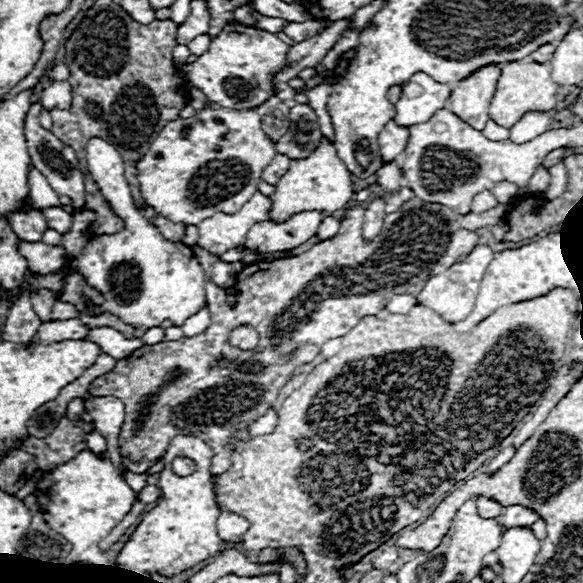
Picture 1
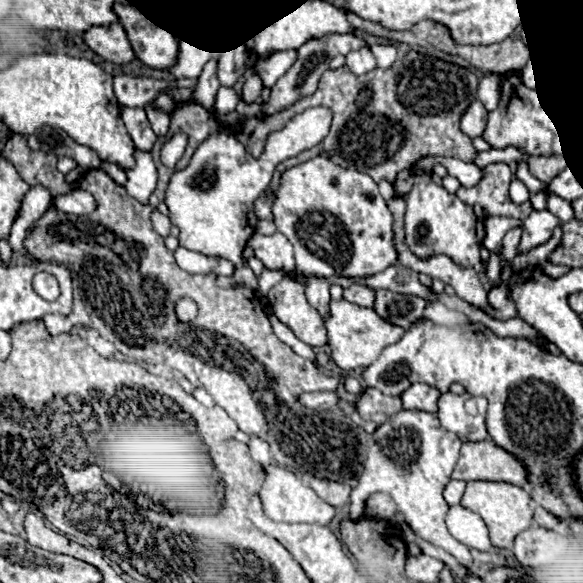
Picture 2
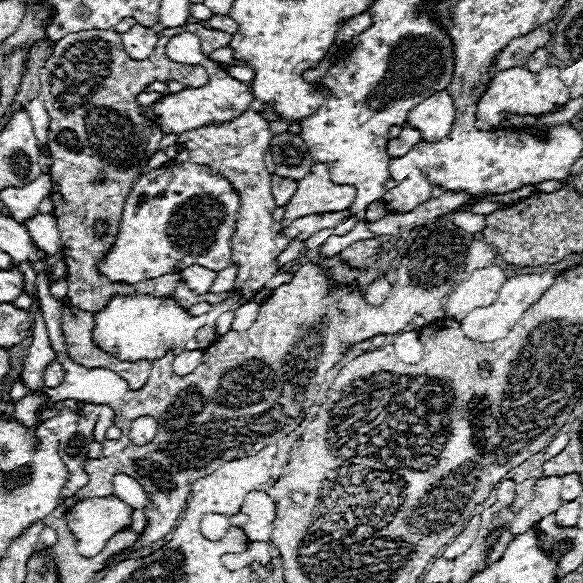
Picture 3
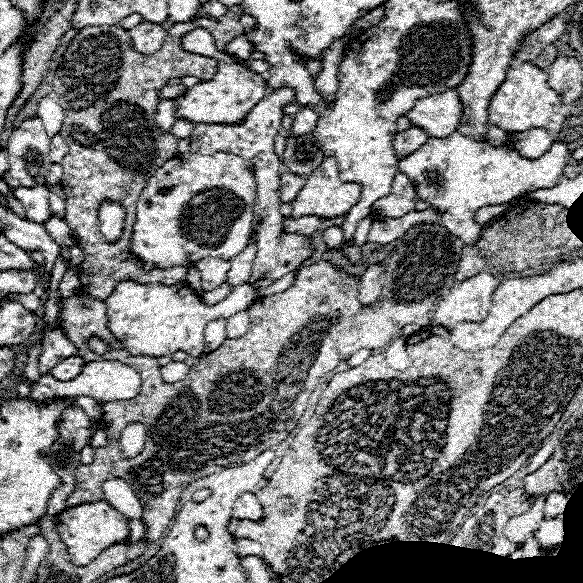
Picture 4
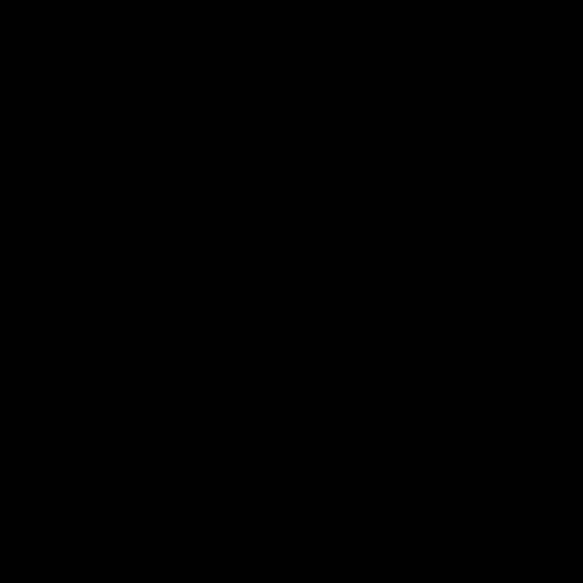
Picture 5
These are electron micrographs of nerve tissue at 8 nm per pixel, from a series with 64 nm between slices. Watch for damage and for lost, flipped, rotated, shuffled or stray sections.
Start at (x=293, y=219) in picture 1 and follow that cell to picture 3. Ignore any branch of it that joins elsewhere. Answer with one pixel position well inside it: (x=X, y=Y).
(x=236, y=149)

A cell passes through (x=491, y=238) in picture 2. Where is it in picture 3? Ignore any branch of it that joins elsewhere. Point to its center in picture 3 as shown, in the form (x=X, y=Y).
(x=224, y=56)

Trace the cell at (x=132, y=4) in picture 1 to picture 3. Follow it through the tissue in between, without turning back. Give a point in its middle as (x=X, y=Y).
(x=139, y=43)

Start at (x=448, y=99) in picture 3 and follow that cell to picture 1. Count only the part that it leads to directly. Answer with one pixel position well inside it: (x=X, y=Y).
(x=422, y=97)

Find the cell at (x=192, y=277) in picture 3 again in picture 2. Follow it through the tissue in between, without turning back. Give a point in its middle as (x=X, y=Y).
(x=275, y=252)

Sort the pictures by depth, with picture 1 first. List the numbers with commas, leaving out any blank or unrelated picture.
1, 2, 4, 3

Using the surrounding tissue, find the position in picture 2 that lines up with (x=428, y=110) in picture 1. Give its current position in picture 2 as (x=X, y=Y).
(x=452, y=424)

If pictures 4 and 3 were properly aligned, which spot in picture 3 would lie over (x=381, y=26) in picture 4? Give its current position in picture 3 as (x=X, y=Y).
(x=371, y=33)

